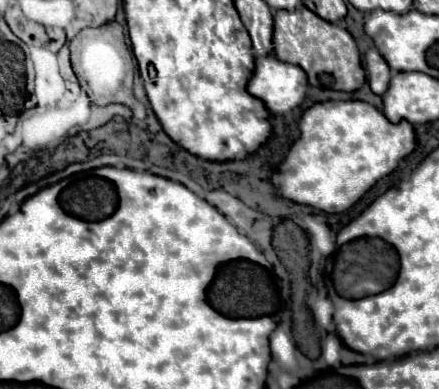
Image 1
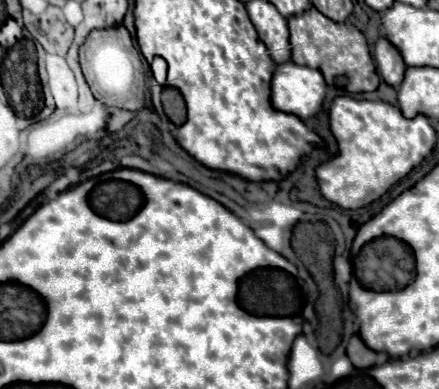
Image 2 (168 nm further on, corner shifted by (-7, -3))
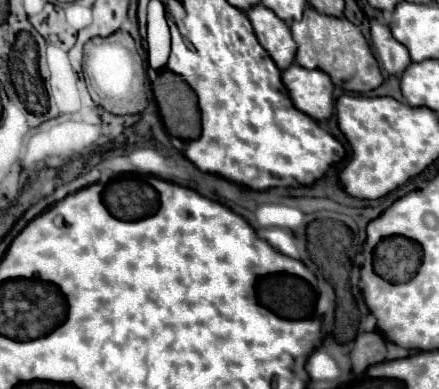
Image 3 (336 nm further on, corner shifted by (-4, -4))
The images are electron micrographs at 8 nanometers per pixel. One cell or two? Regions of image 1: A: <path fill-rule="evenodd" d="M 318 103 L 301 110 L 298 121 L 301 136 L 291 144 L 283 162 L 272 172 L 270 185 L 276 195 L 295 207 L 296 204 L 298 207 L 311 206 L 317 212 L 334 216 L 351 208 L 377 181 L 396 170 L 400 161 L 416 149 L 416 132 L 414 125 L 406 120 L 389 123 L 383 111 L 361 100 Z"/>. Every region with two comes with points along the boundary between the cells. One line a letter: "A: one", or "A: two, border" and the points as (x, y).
A: one

